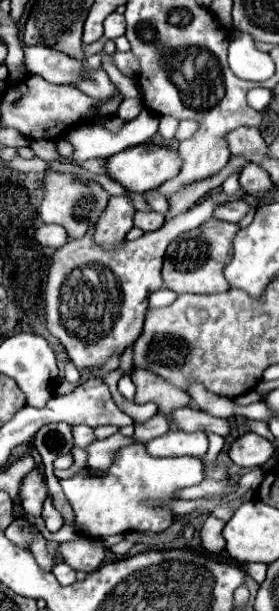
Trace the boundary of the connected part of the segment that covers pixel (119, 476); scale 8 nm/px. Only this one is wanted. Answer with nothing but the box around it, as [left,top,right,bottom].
[60,443,204,539]

